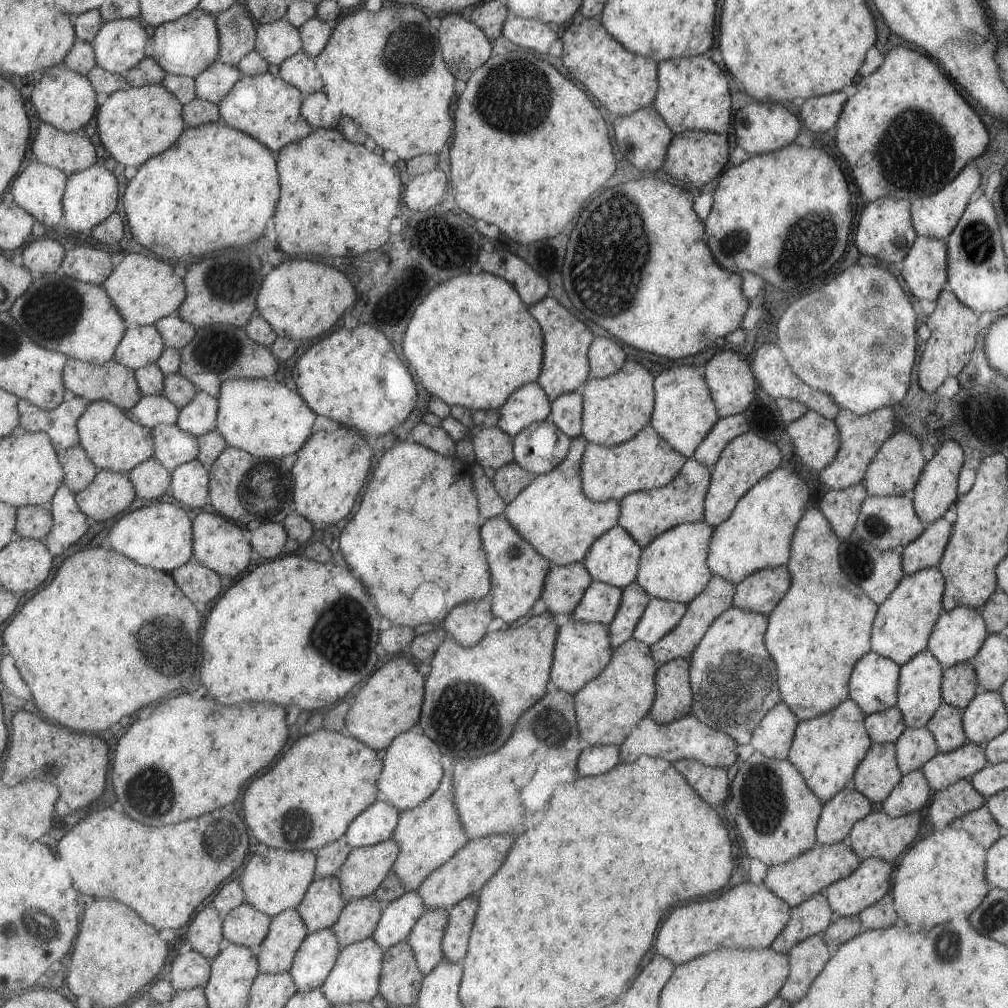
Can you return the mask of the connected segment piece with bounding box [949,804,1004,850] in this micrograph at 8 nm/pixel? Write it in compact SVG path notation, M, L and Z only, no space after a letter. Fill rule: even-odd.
M985 804L951 821L949 826L968 832L985 850L1004 833Z

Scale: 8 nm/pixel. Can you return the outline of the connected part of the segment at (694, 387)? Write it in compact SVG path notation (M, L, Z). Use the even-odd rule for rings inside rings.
M682 365L665 368L654 377L652 385L654 407L648 424L673 450L685 458L692 458L696 446L719 418L700 367Z

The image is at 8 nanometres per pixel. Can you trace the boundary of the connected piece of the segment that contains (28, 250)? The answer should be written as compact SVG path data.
M51 238L34 240L23 250L23 266L32 272L32 278L45 276L47 272L61 272L67 253L64 247L65 244Z

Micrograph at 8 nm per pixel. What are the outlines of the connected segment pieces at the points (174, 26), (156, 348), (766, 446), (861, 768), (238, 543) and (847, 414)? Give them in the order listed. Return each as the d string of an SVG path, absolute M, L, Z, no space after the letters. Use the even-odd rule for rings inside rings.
M197 8L175 22L155 29L152 40L153 54L169 75L187 75L197 78L220 58L220 32L216 18Z
M137 325L127 330L115 353L118 363L133 370L156 363L167 348L157 325Z
M747 431L730 440L720 452L719 458L710 471L710 483L704 500L704 521L715 528L729 518L735 503L764 474L775 470L781 462L781 451L755 433Z
M872 743L856 766L850 788L863 794L873 804L881 804L901 777L894 743Z
M211 512L199 513L194 520L194 556L205 566L211 568L219 574L226 574L230 578L238 578L241 572L245 572L251 566L253 560L253 545L245 538L245 532L241 530L241 525L237 526L235 521Z
M881 407L864 415L856 415L850 410L839 408L834 423L839 431L840 445L831 464L818 472L819 480L823 484L827 484L830 489L835 490L861 482L864 479L867 465L879 450L880 445L891 436L893 428L895 428L895 421L891 407ZM877 412L879 412L878 422Z

